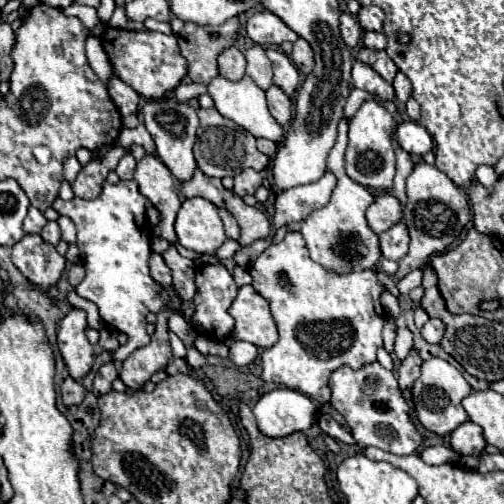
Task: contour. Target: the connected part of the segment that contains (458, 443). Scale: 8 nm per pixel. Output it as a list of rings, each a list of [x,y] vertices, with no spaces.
[[[471,420],[463,422],[451,432],[451,446],[459,454],[479,456],[487,446],[487,442],[483,440],[483,428],[479,428],[479,424],[471,424]]]

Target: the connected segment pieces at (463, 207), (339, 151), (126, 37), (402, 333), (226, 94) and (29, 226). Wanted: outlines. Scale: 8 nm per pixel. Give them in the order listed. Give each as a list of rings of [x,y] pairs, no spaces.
[[[419,162],[407,178],[407,204],[403,208],[403,220],[409,228],[411,244],[407,256],[399,260],[397,278],[403,278],[413,268],[423,268],[431,254],[443,252],[457,242],[465,226],[471,222],[471,206],[465,192],[451,178],[447,178],[435,166]]]
[[[357,88],[351,90],[351,94],[347,98],[347,104],[345,104],[343,118],[339,122],[337,142],[331,148],[329,158],[327,158],[327,170],[337,176],[337,186],[331,194],[329,204],[323,206],[321,210],[311,212],[301,222],[301,234],[307,242],[307,250],[311,254],[311,260],[321,264],[329,272],[339,272],[339,276],[343,276],[343,272],[373,270],[377,266],[377,262],[383,258],[381,248],[379,248],[379,236],[375,232],[371,232],[371,228],[367,224],[367,218],[365,218],[365,212],[367,212],[369,204],[373,204],[375,196],[373,196],[371,190],[363,188],[361,184],[357,184],[355,180],[351,180],[345,174],[345,150],[347,150],[347,140],[349,140],[347,138],[347,122],[359,110],[359,106],[365,100],[371,100],[371,98],[375,98],[375,96],[365,92],[365,90],[357,90]]]
[[[109,26],[101,34],[101,44],[111,66],[115,68],[115,76],[121,78],[125,84],[129,84],[137,94],[141,94],[147,100],[163,98],[167,92],[175,90],[181,84],[183,76],[187,74],[187,60],[183,60],[177,36],[173,34],[153,30],[133,32]]]
[[[399,328],[397,330],[397,338],[395,338],[395,354],[405,360],[405,356],[409,354],[409,350],[413,348],[413,334],[409,328]]]
[[[217,76],[215,80],[211,80],[211,84],[207,86],[207,94],[213,98],[215,108],[219,110],[219,114],[223,114],[225,118],[237,122],[241,128],[245,128],[247,132],[251,132],[255,138],[269,138],[273,142],[279,142],[283,136],[283,128],[279,126],[279,122],[271,116],[269,108],[267,108],[267,100],[265,100],[265,90],[261,90],[249,76],[231,82],[223,76]]]
[[[29,208],[29,214],[27,214],[27,218],[25,218],[25,232],[27,234],[39,234],[41,230],[43,230],[43,226],[47,224],[47,218],[37,210],[37,208]]]

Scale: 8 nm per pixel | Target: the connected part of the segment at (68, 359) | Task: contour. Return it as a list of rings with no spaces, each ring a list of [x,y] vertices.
[[[73,308],[61,320],[59,330],[57,330],[57,342],[59,342],[61,356],[67,364],[71,378],[75,380],[85,378],[93,364],[93,346],[85,338],[85,332],[83,332],[85,328],[87,328],[85,312]]]

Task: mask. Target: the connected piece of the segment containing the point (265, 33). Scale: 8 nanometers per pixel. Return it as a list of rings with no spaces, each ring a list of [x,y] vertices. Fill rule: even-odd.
[[[257,12],[247,20],[247,34],[255,44],[261,46],[271,46],[271,44],[281,44],[285,40],[295,42],[299,36],[279,20],[273,12]]]

